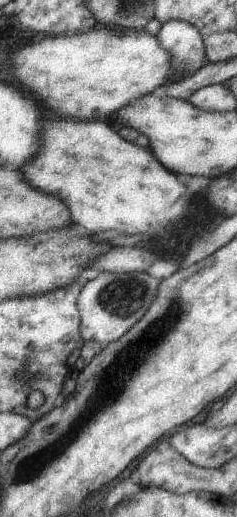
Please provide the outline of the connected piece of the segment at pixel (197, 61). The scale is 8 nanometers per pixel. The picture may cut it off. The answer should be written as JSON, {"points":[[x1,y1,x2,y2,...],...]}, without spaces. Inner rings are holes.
{"points":[[170,20,170,22,161,25,162,28,157,34,157,39,160,42,160,46,172,56,174,74,170,78,170,84,174,84,174,82,180,82,184,78,190,78,192,74,196,74,205,65,206,46,204,46,203,33,189,22]]}

